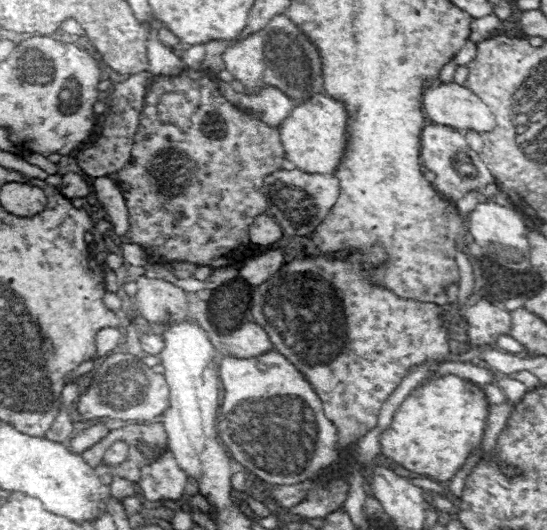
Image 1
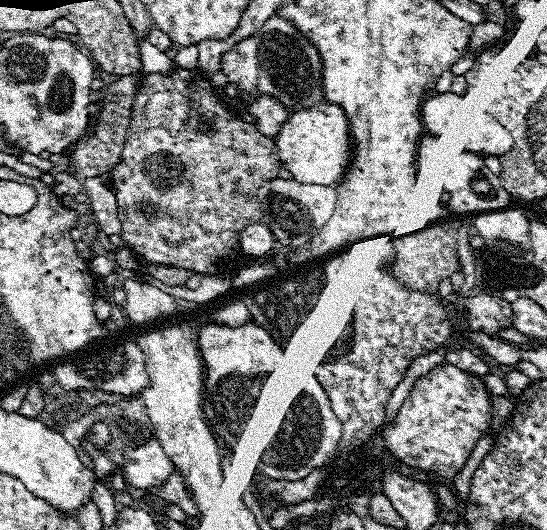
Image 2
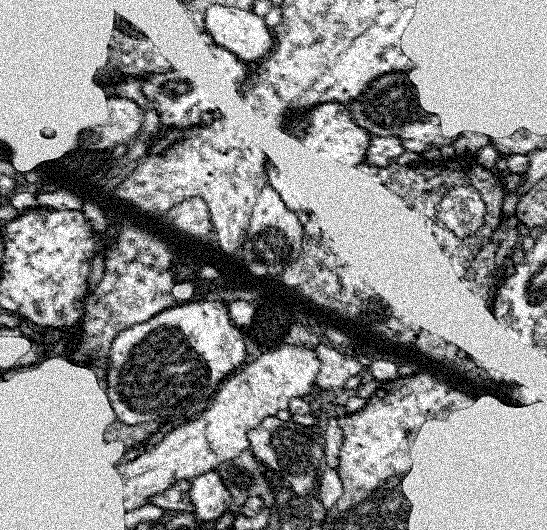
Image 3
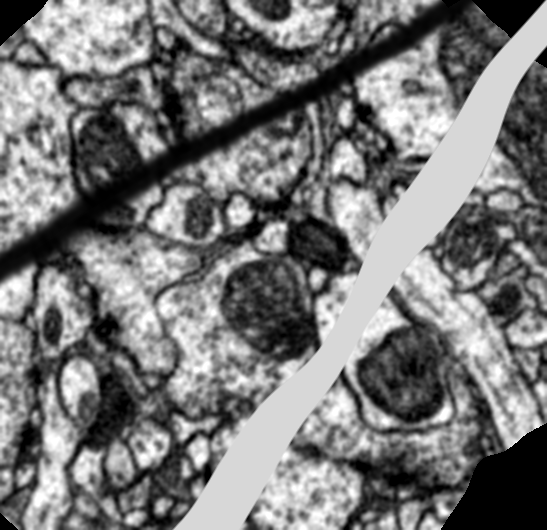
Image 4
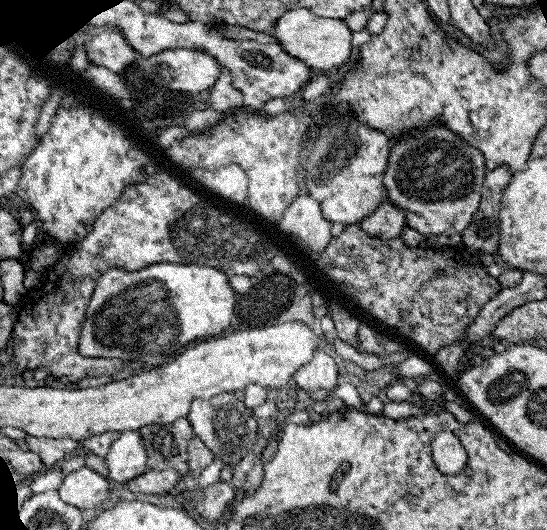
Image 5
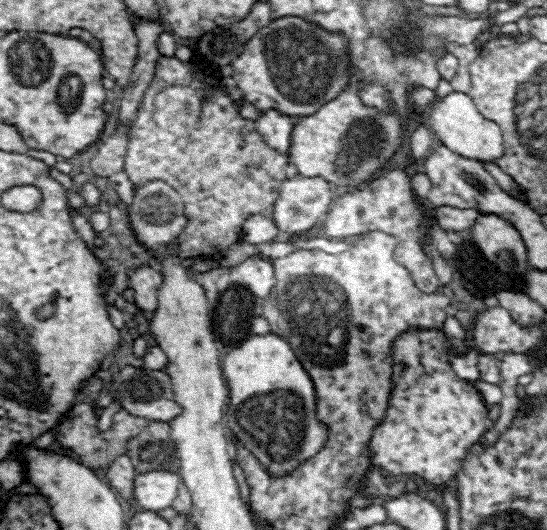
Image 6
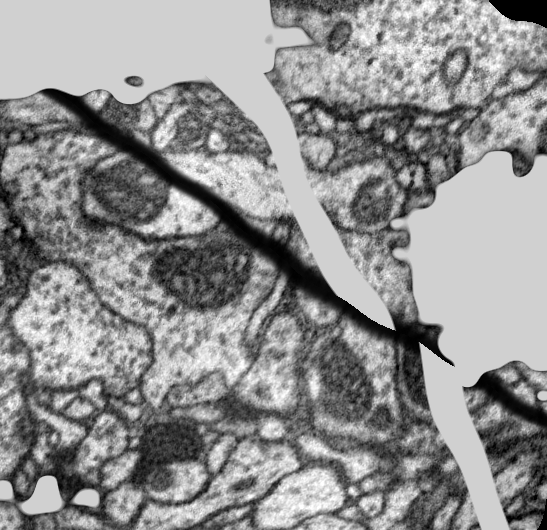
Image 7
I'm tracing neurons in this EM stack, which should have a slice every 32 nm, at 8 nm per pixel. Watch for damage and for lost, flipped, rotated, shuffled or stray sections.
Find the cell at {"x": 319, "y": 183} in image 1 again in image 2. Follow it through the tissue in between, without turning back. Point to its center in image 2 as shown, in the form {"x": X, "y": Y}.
{"x": 293, "y": 211}

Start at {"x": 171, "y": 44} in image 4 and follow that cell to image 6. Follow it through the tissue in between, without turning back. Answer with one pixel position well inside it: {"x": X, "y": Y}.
{"x": 165, "y": 45}

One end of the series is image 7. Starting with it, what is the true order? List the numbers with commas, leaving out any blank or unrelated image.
7, 6, 5, 4, 3, 2, 1

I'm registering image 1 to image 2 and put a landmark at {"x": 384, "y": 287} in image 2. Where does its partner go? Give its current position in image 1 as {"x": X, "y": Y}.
{"x": 380, "y": 294}

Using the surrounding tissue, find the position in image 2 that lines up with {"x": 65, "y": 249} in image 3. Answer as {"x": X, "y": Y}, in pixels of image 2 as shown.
{"x": 434, "y": 397}

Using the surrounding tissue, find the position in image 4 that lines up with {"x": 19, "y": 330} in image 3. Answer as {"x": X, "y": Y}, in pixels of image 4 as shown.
{"x": 362, "y": 525}

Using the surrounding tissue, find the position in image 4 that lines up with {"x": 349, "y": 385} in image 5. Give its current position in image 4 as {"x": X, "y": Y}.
{"x": 339, "y": 119}

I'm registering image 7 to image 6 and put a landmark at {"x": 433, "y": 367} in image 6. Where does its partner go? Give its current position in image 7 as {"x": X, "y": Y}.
{"x": 108, "y": 359}

